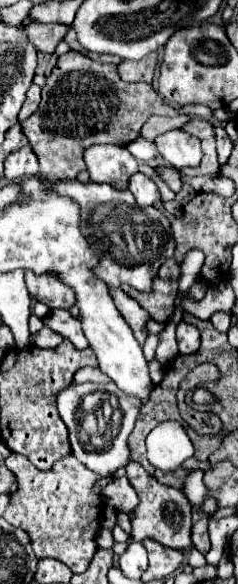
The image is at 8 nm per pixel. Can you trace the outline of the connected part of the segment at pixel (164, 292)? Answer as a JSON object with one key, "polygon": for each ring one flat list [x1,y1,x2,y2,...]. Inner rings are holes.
{"polygon":[[155,277,153,279,153,287,151,291,143,293,143,291,135,291,135,287,127,287,123,285,121,289,133,297,155,321,159,323,165,323,169,319,169,315,173,313,175,309,175,299,177,299,177,289,179,283,173,281,173,279,159,279]]}

